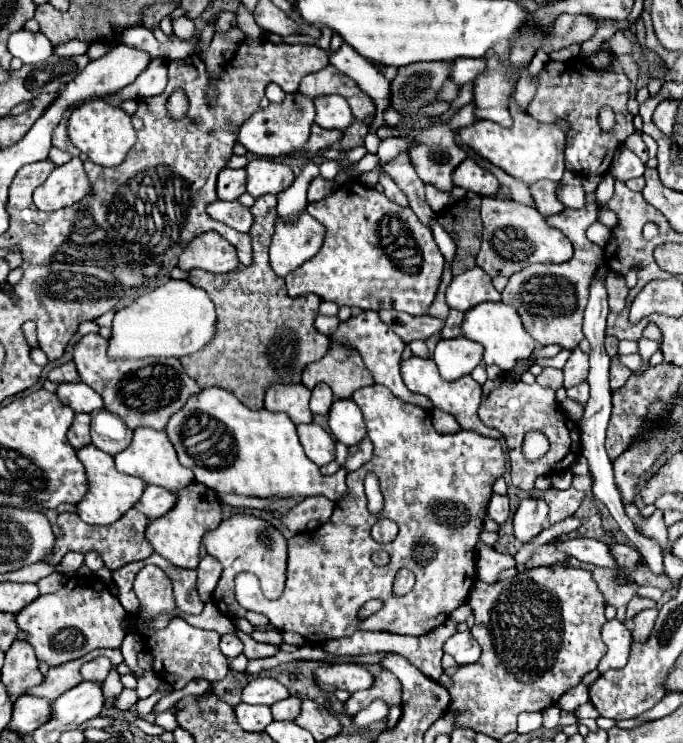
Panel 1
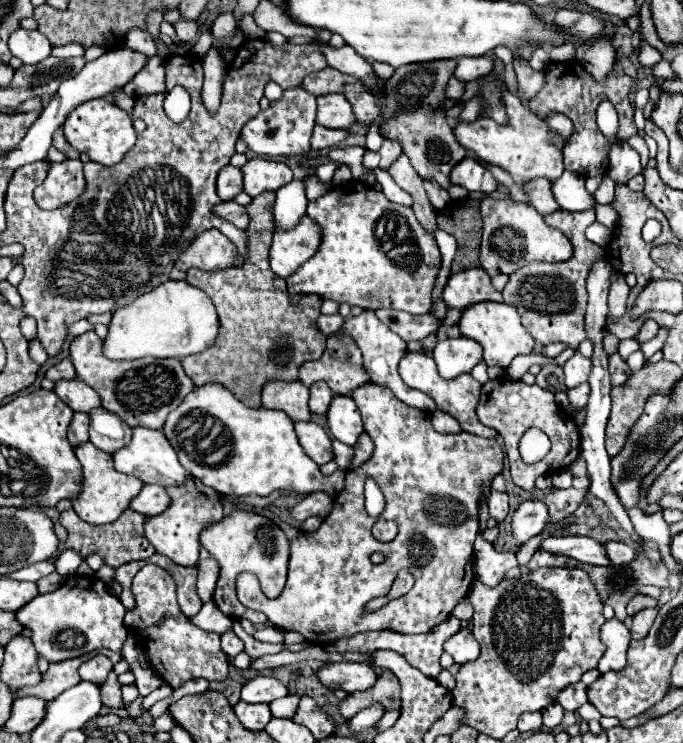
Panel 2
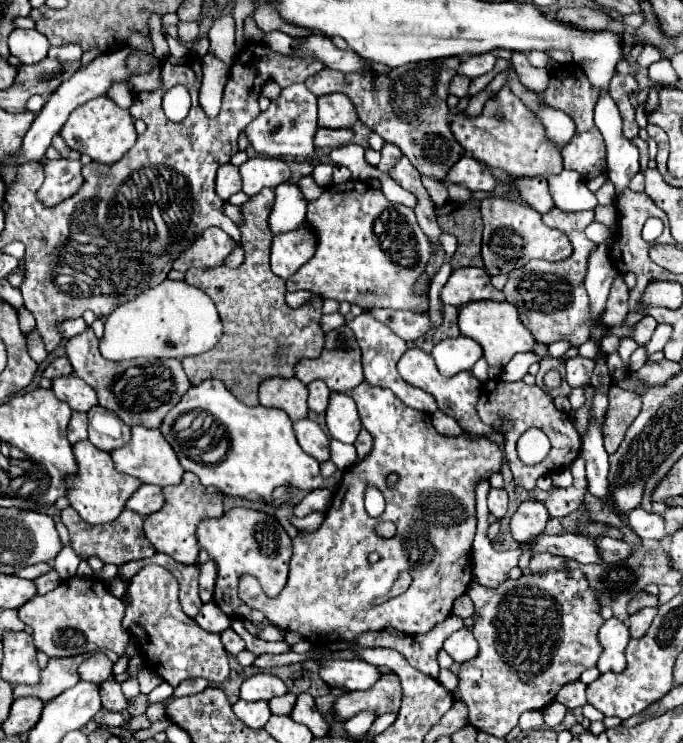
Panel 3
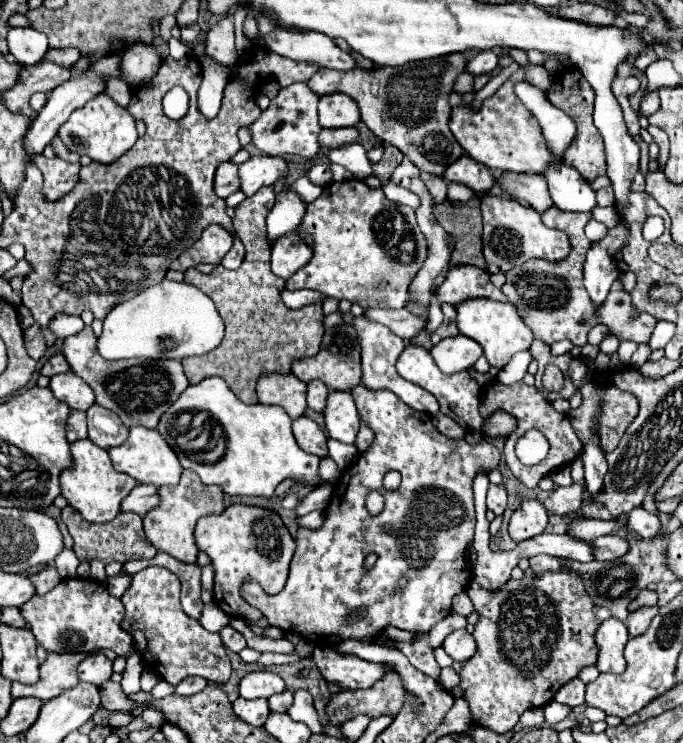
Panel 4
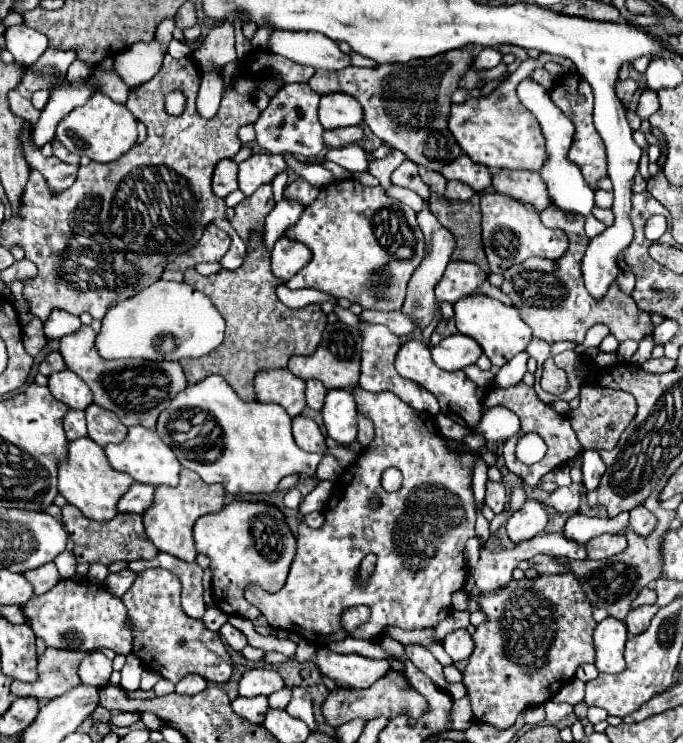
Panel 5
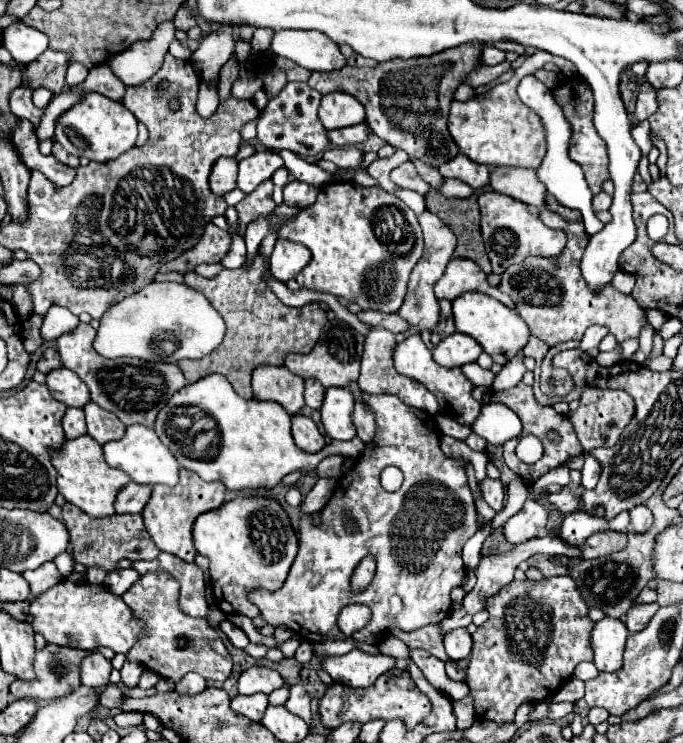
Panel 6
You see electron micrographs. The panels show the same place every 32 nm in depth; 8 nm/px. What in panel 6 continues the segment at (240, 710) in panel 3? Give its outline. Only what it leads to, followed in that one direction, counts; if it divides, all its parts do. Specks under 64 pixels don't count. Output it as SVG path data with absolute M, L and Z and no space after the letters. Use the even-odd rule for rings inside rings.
M264 694L236 696L232 700L232 710L240 716L246 716L252 722L260 722L266 708L268 708L268 696L264 696Z

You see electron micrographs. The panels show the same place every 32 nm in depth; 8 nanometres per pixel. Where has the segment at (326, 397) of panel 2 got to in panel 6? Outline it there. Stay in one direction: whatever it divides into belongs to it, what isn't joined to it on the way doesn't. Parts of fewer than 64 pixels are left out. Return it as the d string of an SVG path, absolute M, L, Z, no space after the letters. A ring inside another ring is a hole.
M308 378L308 380L306 380L304 398L306 398L306 404L308 404L310 408L320 410L322 402L324 402L324 392L326 392L326 388L324 388L318 380L314 380L314 378Z

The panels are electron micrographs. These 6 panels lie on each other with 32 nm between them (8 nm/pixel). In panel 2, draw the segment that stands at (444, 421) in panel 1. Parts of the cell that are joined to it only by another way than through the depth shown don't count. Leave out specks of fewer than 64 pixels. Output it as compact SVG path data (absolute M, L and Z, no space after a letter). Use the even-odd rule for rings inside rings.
M436 410L436 412L432 414L432 424L434 424L434 428L436 428L438 432L442 432L442 434L460 432L460 426L458 426L458 422L456 422L452 416L448 416L448 414L440 412L440 410Z

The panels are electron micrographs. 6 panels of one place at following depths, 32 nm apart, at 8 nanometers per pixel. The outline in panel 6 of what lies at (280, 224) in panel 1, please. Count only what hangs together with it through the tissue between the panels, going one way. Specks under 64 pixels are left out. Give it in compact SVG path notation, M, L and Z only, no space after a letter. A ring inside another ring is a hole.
M278 240L270 256L270 272L276 280L288 282L310 262L310 250L304 244Z

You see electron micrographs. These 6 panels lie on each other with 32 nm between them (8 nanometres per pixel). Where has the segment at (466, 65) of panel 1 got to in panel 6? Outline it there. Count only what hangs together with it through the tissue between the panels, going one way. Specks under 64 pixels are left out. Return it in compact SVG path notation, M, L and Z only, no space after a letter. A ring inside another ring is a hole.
M484 46L484 50L482 50L482 54L480 54L480 62L484 64L484 66L494 66L494 64L498 64L498 62L502 62L504 60L504 52L502 50L498 50L498 48L494 48L494 46Z

